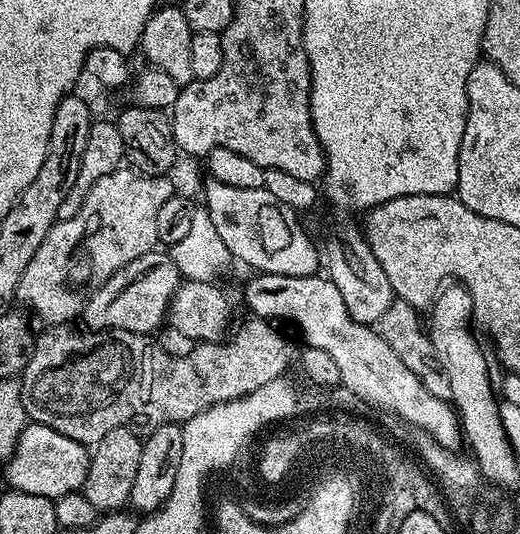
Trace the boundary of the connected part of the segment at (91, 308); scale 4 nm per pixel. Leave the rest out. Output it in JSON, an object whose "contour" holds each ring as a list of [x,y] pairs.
{"contour":[[[164,252],[143,254],[130,260],[130,264],[126,264],[124,269],[114,272],[114,276],[110,276],[110,280],[106,280],[106,284],[99,286],[84,303],[83,325],[90,330],[125,330],[145,336],[155,335],[165,325],[174,292],[182,283],[180,270],[172,262],[171,257],[167,253],[160,253]]]}

